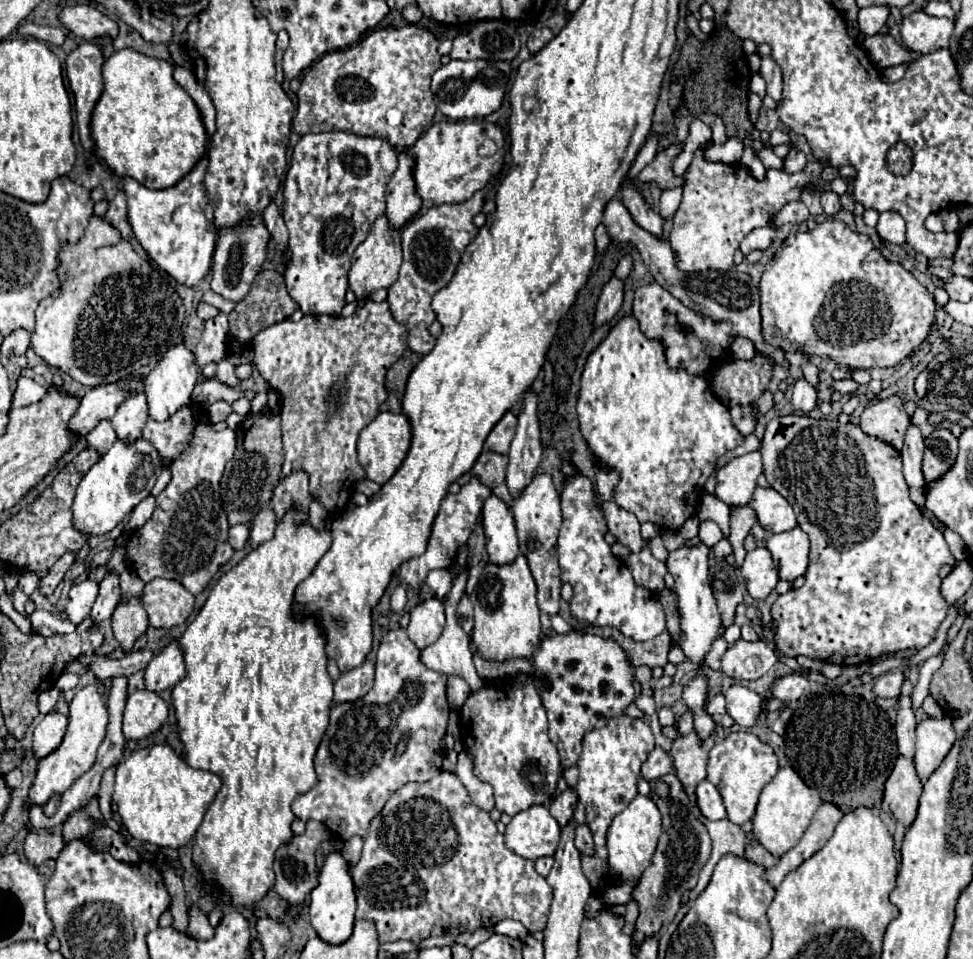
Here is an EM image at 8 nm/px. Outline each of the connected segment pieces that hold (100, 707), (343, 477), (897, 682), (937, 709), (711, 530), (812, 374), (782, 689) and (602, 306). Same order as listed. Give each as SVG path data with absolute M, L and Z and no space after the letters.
M95 680L93 684L85 684L77 690L69 704L69 726L61 746L45 756L45 760L37 766L37 776L29 790L29 804L45 804L53 794L65 792L83 772L93 766L95 752L105 738L107 724L109 724L109 710L107 710L109 686L103 680Z
M371 300L365 302L365 306L357 306L357 310L347 316L347 318L333 318L333 316L303 316L299 322L293 322L293 320L283 320L283 322L277 322L269 328L263 328L255 338L253 338L253 364L257 366L259 374L271 384L271 388L275 388L281 398L283 398L283 406L281 406L281 428L283 428L283 450L285 450L285 462L283 462L283 474L287 476L289 472L293 470L305 470L309 474L309 486L311 486L311 494L313 496L319 496L319 500L323 502L323 506L327 508L329 514L341 514L337 512L337 508L343 508L345 502L347 502L347 492L351 492L351 486L353 486L353 480L363 480L365 478L365 470L361 468L361 464L357 462L357 434L379 414L379 406L387 400L387 390L385 390L385 374L387 370L393 366L393 362L397 362L403 352L407 350L407 338L409 338L409 332L407 332L407 326L397 322L391 312L389 312L389 306L387 302L381 302L381 304L375 304Z
M891 670L883 676L879 676L875 680L875 686L873 686L873 692L879 696L879 698L897 698L901 694L901 686L905 682L905 672L903 670Z
M927 696L921 708L923 708L923 710L925 710L925 714L927 714L927 716L931 716L931 718L937 718L937 720L943 720L943 718L945 718L945 714L943 714L941 706L933 700L933 696Z
M705 520L699 526L699 540L703 540L707 546L715 546L719 540L723 540L723 532L715 522Z
M805 356L805 362L803 362L801 370L803 370L803 376L805 376L805 380L807 380L809 384L817 384L817 374L819 374L819 370L817 370L817 366L809 360L809 356Z
M783 676L771 682L773 698L779 698L783 702L799 700L809 692L809 680L805 676Z
M613 276L605 284L605 288L599 296L599 304L597 304L597 312L595 312L595 324L609 322L617 314L617 310L621 308L621 302L623 302L623 280Z

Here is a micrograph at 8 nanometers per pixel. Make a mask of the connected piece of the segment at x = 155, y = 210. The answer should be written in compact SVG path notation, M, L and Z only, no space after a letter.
M203 156L187 176L165 190L151 190L133 178L123 178L123 190L127 194L127 216L135 238L157 262L157 266L183 286L195 286L201 282L213 264L217 228L213 224L213 206L203 184L207 166L209 160Z

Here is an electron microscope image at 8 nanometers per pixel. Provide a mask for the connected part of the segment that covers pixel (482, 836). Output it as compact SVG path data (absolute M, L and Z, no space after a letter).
M439 772L433 780L405 784L385 808L371 820L361 860L353 868L357 894L357 918L373 920L381 942L413 940L429 936L459 936L511 918L519 920L529 932L543 930L549 916L553 890L543 876L535 872L531 860L525 860L505 846L491 816L473 804L467 788L451 772Z

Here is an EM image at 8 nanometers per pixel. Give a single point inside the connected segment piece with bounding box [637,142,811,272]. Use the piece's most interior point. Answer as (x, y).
(722, 203)

